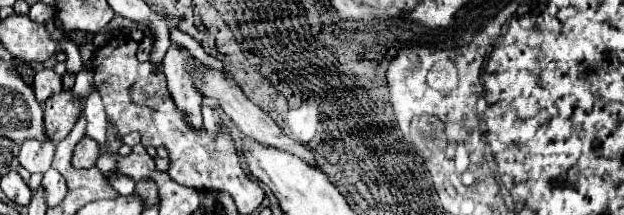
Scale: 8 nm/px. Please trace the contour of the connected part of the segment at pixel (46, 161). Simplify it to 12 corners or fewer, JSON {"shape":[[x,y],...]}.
{"shape":[[35,139],[22,142],[20,164],[28,172],[46,172],[54,143]]}

